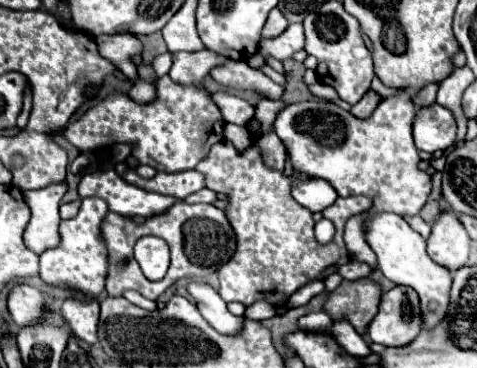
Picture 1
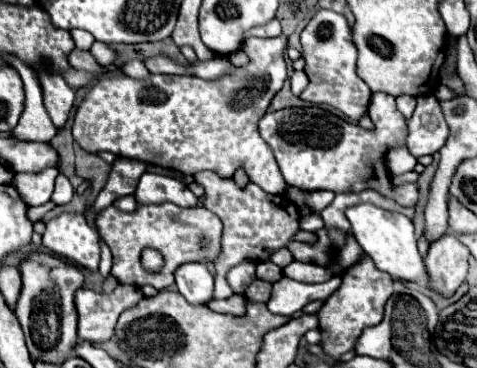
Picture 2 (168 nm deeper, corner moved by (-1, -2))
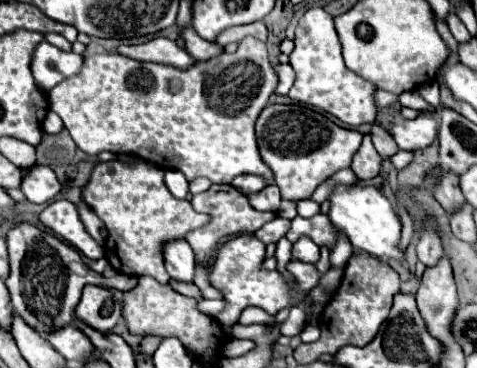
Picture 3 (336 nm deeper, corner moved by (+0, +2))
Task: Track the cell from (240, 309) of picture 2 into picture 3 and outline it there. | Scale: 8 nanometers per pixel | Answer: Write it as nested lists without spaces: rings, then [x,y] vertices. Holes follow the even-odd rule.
[[[170,281],[170,285],[176,289],[176,291],[180,291],[182,295],[186,295],[186,297],[194,297],[196,301],[202,301],[204,297],[202,297],[202,293],[200,293],[200,289],[194,285],[194,283],[176,283],[176,281]]]

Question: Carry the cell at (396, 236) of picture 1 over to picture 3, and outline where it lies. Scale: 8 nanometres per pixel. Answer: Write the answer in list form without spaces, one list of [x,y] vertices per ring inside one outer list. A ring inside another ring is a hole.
[[[338,185],[336,191],[330,195],[328,217],[336,227],[346,231],[350,243],[356,249],[368,251],[370,255],[380,257],[380,259],[394,259],[402,263],[404,267],[408,265],[406,251],[400,247],[400,237],[402,237],[400,215],[394,211],[390,201],[374,185],[362,185],[362,187],[360,185],[348,185],[348,187]]]

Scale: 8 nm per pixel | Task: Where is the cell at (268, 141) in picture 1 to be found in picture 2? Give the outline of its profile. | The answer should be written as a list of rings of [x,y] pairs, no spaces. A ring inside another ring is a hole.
[[[279,35],[275,39],[251,37],[245,41],[245,51],[249,63],[243,67],[233,67],[229,75],[205,81],[199,77],[179,77],[179,75],[147,75],[145,79],[131,79],[123,73],[107,75],[99,79],[77,105],[73,121],[73,139],[87,153],[109,151],[117,157],[137,159],[149,165],[157,165],[171,171],[181,171],[185,175],[195,175],[197,171],[217,171],[221,177],[233,177],[237,169],[243,169],[253,183],[263,191],[273,195],[283,195],[287,189],[283,175],[277,167],[273,151],[261,139],[257,131],[259,119],[267,113],[271,99],[281,91],[287,79],[287,67],[283,61],[283,51],[287,47],[287,37]]]

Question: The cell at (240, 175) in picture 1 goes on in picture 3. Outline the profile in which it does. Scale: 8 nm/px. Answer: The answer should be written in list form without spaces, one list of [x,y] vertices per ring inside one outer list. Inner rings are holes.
[[[210,185],[208,191],[204,193],[198,193],[192,197],[192,207],[200,213],[208,213],[212,217],[212,223],[208,227],[202,227],[202,229],[196,229],[192,231],[192,235],[188,235],[188,243],[190,247],[194,249],[196,253],[196,261],[198,261],[198,271],[196,271],[196,279],[194,283],[200,287],[204,299],[222,299],[222,291],[218,291],[212,283],[210,283],[210,263],[214,261],[214,255],[216,251],[220,249],[220,245],[224,245],[226,241],[230,241],[232,237],[238,237],[238,235],[244,235],[244,233],[254,233],[258,231],[264,223],[272,221],[276,217],[276,213],[262,213],[262,211],[256,211],[252,205],[250,205],[250,199],[240,193],[238,189],[234,189],[232,185]]]

